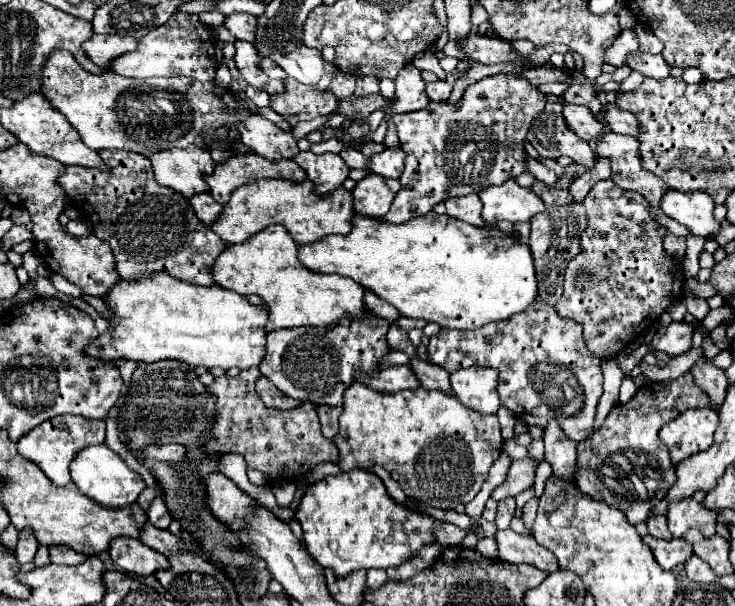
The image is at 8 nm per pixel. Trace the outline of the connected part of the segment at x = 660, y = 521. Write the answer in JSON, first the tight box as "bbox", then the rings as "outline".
{"bbox":[648,516,672,540],"outline":[[[652,516],[648,518],[648,534],[662,540],[672,540],[672,534],[668,532],[668,520],[666,516]]]}

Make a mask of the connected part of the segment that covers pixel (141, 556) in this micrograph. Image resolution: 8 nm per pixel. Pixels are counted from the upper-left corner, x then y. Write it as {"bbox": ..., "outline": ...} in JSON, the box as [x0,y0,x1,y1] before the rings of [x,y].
{"bbox":[108,538,170,578],"outline":[[[118,538],[110,544],[108,552],[122,570],[134,576],[144,578],[144,576],[156,574],[162,568],[166,570],[170,568],[170,562],[164,554],[154,552],[152,548],[148,548],[144,542],[136,538]]]}

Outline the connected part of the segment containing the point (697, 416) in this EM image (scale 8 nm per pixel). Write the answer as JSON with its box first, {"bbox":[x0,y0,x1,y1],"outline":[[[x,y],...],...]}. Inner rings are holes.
{"bbox":[660,408,718,464],"outline":[[[694,408],[666,424],[660,430],[660,440],[668,446],[672,462],[678,464],[694,452],[708,450],[718,422],[718,412],[714,408]]]}

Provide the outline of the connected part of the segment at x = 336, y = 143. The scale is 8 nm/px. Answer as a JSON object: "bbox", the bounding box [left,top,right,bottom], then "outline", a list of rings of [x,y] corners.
{"bbox":[312,138,346,154],"outline":[[[332,138],[332,140],[326,140],[326,142],[314,144],[314,146],[312,146],[312,152],[316,152],[316,154],[324,154],[324,152],[340,154],[344,148],[346,148],[346,142],[344,142],[342,138]]]}

